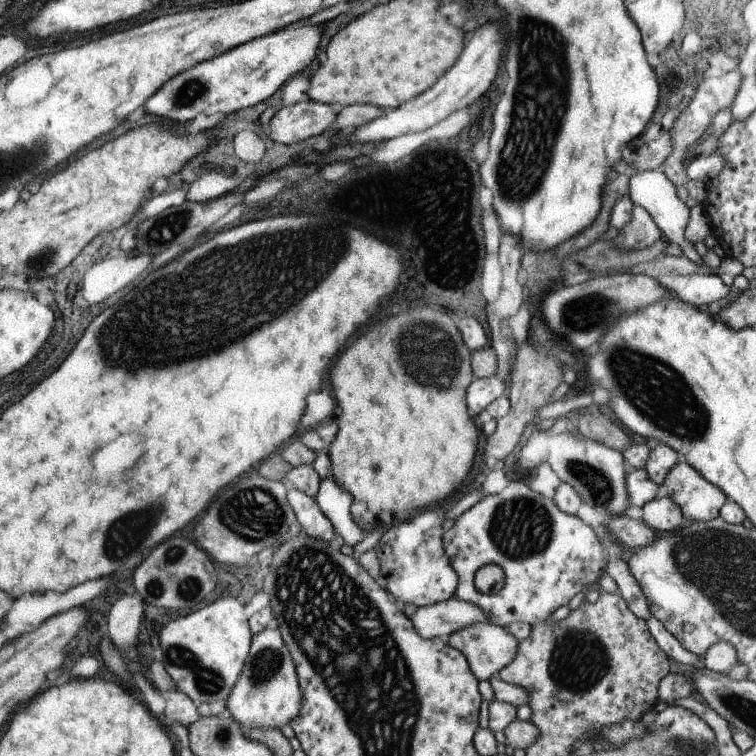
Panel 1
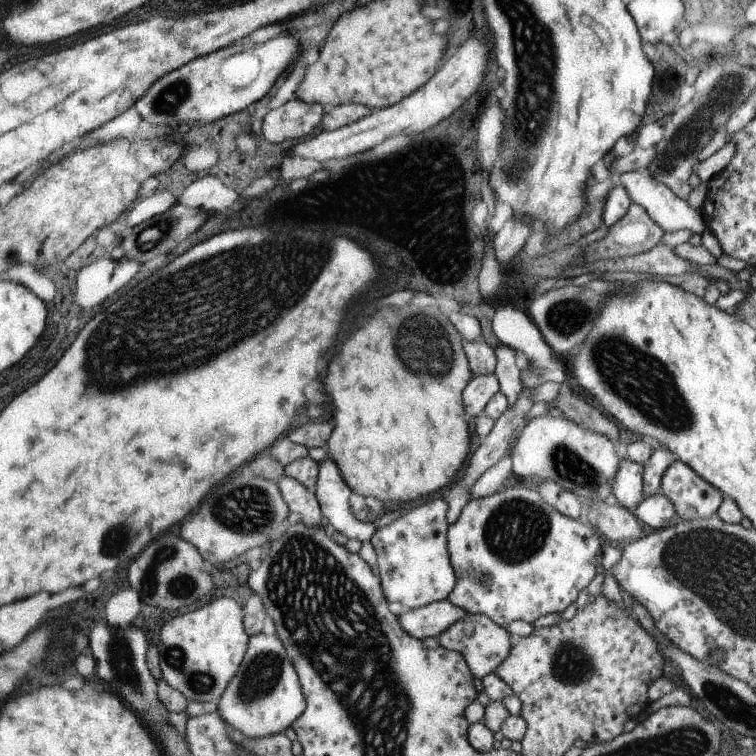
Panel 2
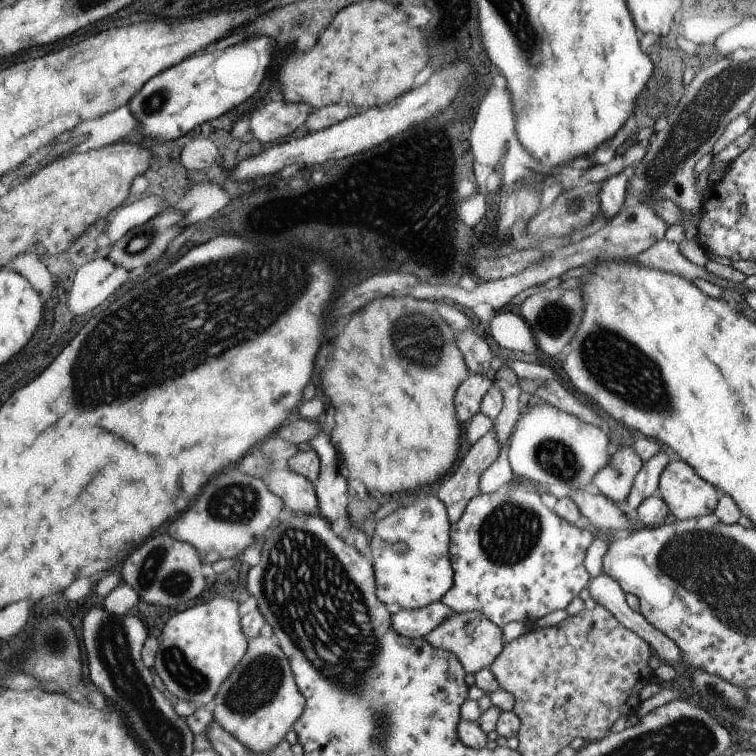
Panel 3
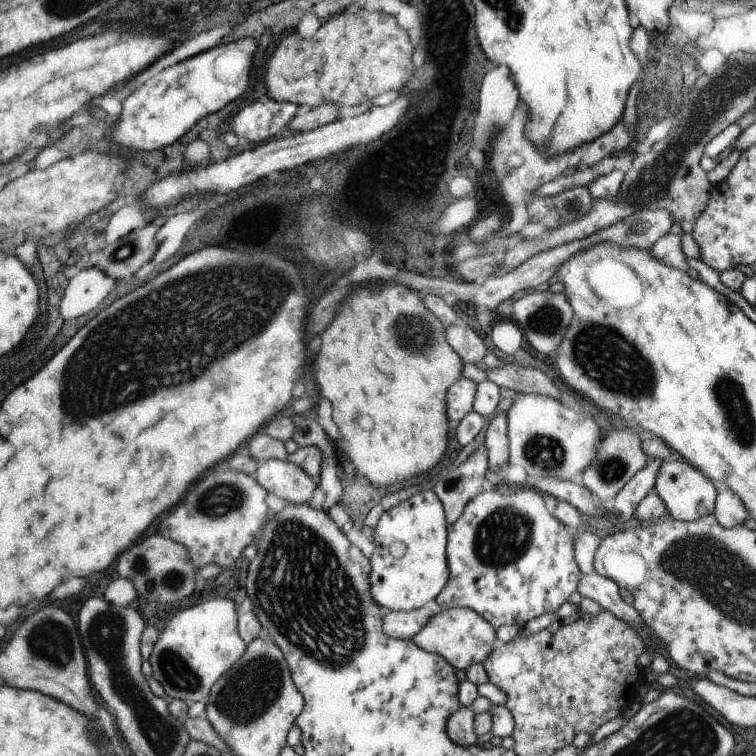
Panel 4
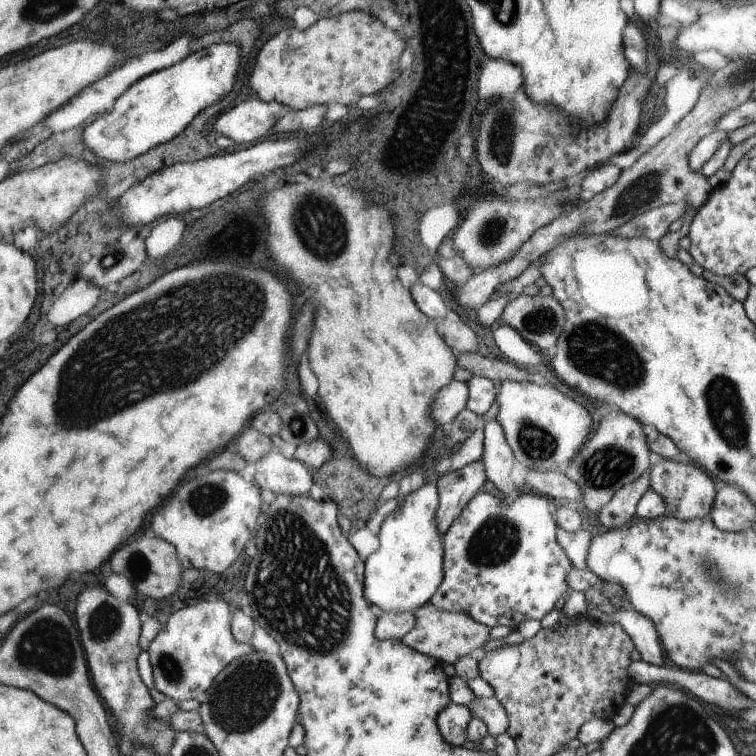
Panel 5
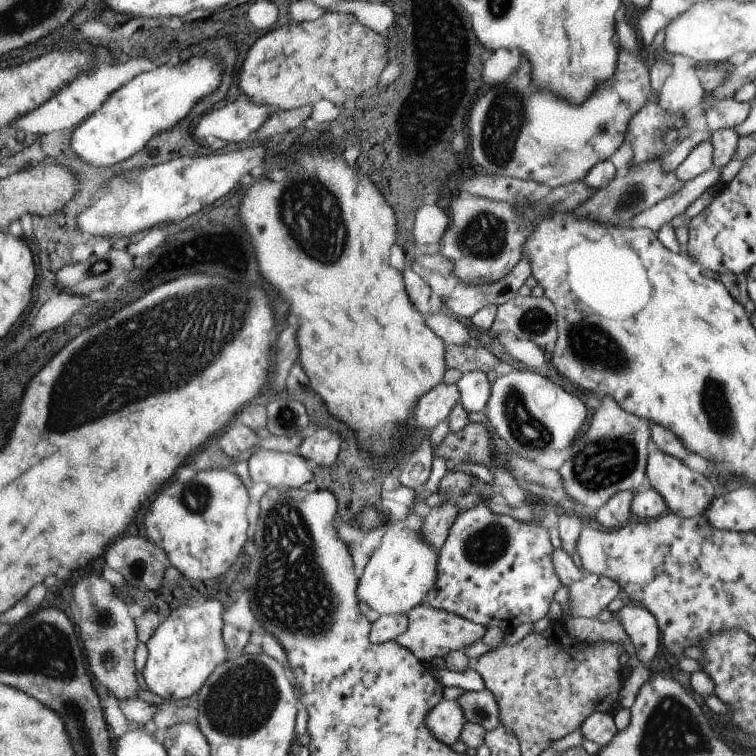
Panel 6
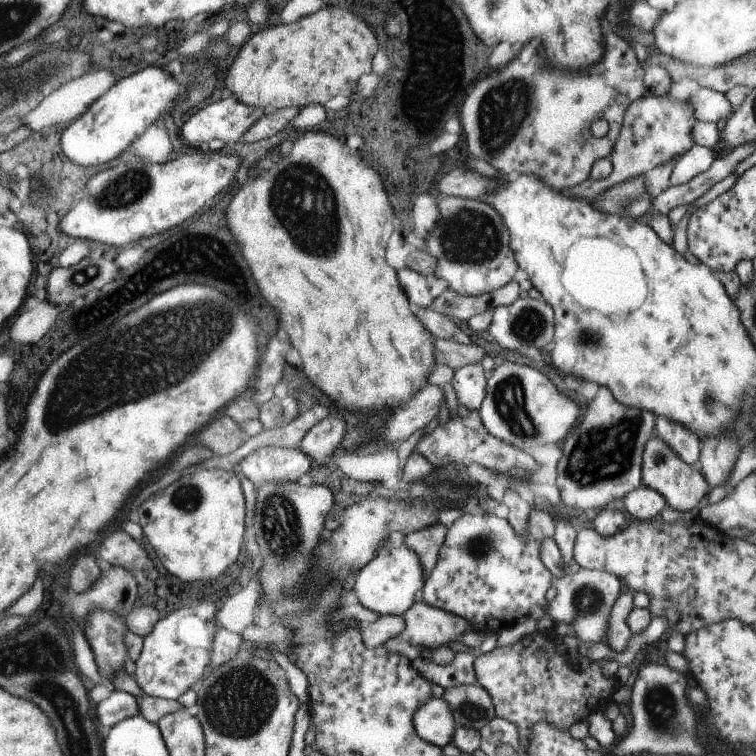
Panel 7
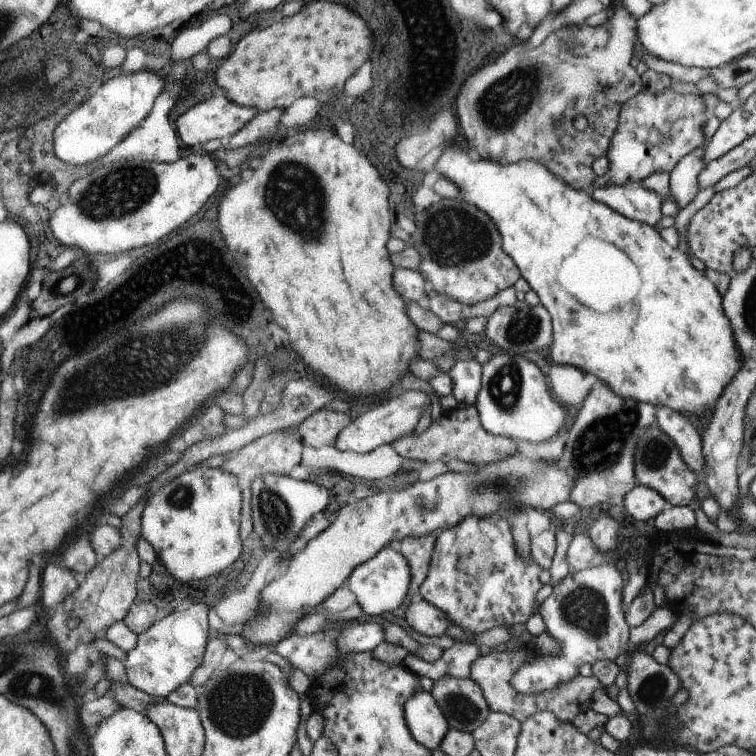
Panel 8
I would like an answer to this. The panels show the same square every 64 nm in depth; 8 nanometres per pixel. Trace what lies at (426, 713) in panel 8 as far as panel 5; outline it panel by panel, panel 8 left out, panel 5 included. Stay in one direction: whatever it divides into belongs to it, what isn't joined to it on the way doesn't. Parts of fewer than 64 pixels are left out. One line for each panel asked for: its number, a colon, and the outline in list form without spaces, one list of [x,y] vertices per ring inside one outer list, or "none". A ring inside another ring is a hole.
5: [[[447,704],[435,718],[437,730],[443,740],[455,748],[467,740],[467,724],[471,720],[471,712],[467,706]]]
6: [[[437,702],[423,718],[423,724],[431,732],[431,736],[447,746],[459,740],[459,734],[463,730],[463,714],[457,702]]]
7: [[[429,698],[425,704],[415,708],[413,716],[413,728],[415,734],[427,742],[437,746],[439,750],[451,742],[453,732],[455,732],[455,720],[451,716],[451,710],[447,708],[445,700],[439,698]]]

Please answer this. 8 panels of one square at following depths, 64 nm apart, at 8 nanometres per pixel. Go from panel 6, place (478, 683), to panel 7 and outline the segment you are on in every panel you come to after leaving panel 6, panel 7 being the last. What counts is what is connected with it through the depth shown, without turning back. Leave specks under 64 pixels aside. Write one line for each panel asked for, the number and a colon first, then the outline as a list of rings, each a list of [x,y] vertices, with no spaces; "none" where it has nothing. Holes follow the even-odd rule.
7: [[[455,652],[453,660],[449,664],[435,664],[429,662],[427,658],[413,658],[409,660],[411,668],[421,676],[427,678],[433,684],[439,684],[443,688],[451,686],[475,686],[475,672],[473,672],[473,662],[475,662],[477,652]]]

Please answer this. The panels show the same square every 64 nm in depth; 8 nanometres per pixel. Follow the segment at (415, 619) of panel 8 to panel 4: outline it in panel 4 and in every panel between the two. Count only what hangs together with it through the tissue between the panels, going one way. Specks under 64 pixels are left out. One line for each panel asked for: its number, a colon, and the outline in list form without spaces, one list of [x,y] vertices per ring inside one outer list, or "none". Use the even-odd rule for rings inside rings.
4: [[[471,608],[441,610],[437,614],[431,614],[425,626],[417,630],[417,634],[409,638],[409,642],[413,642],[415,646],[419,646],[429,654],[443,656],[453,668],[459,668],[459,670],[467,670],[467,666],[471,664],[481,664],[497,644],[495,628],[483,618],[479,618],[479,614],[475,614],[475,610]]]
5: [[[429,604],[417,608],[413,612],[415,616],[415,626],[413,630],[409,630],[399,642],[403,642],[407,648],[423,654],[425,658],[431,658],[435,662],[447,662],[453,664],[457,658],[461,656],[469,656],[473,652],[479,652],[479,648],[489,642],[487,634],[489,634],[489,626],[475,622],[473,618],[469,618],[467,614],[459,614],[459,612],[443,612],[443,610],[431,610],[427,608]]]
6: [[[419,604],[415,608],[411,608],[407,614],[407,628],[403,634],[399,634],[393,642],[399,644],[401,648],[409,650],[409,654],[413,654],[413,658],[421,660],[423,664],[427,664],[433,656],[439,656],[443,658],[445,654],[449,652],[459,652],[463,646],[471,644],[473,640],[479,640],[485,632],[485,626],[479,626],[471,620],[465,620],[457,614],[451,614],[451,612],[445,612],[445,610],[437,610],[433,606],[427,606],[427,604]]]
7: [[[417,600],[407,612],[405,612],[405,628],[401,630],[401,634],[397,638],[389,638],[387,642],[381,644],[381,648],[387,652],[387,654],[397,654],[405,660],[413,660],[413,658],[421,658],[419,656],[419,646],[425,646],[427,650],[435,650],[435,648],[441,648],[445,646],[449,640],[453,640],[459,632],[463,630],[475,630],[469,622],[463,622],[463,618],[447,612],[447,610],[441,610],[441,608],[433,608],[433,606],[427,606],[423,604],[421,600]]]

